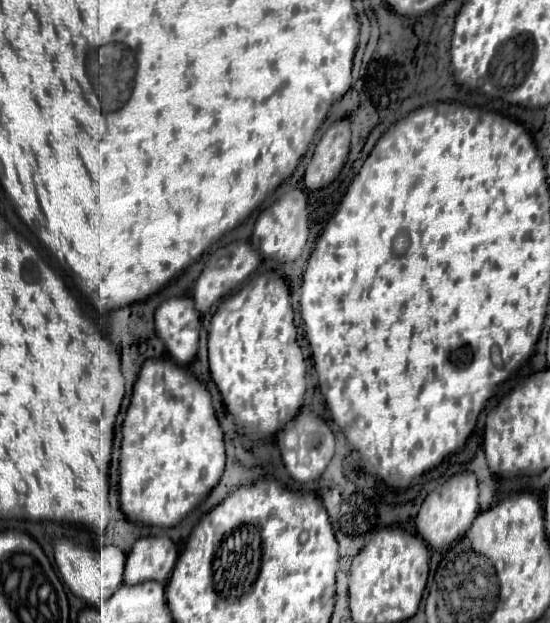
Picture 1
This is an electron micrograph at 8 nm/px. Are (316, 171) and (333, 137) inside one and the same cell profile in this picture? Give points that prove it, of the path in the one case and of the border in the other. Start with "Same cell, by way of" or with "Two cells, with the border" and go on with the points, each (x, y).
Same cell, by way of (322, 153)

